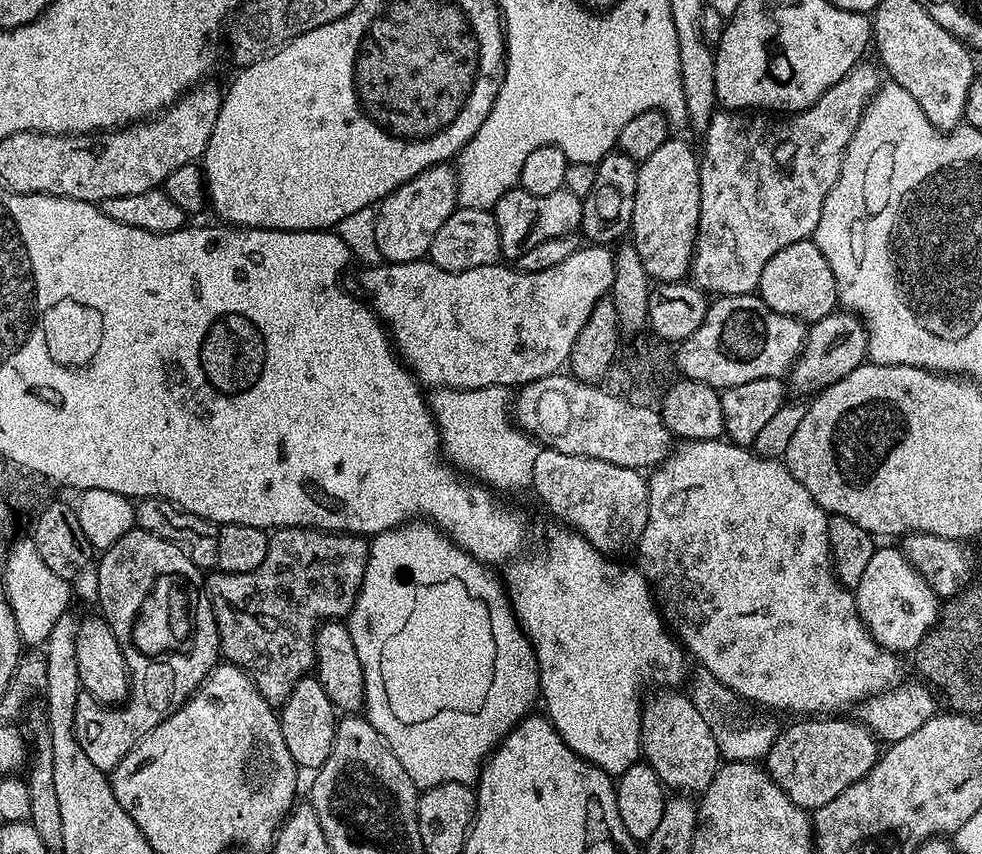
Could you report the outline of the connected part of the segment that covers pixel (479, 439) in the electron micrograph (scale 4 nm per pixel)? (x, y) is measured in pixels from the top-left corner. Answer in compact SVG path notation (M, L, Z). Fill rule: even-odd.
M438 388L431 395L430 407L440 431L440 447L453 468L464 474L476 472L475 479L493 489L532 488L534 461L541 445L517 428L510 411L509 389Z

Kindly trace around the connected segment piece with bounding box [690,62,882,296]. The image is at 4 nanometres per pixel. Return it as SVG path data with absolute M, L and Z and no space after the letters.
M861 62L852 67L842 79L834 82L818 102L814 102L809 108L804 109L787 117L788 120L783 124L783 119L773 118L768 114L745 114L740 110L718 110L710 118L708 129L702 133L704 140L704 152L699 153L700 161L700 217L698 218L698 235L696 235L696 248L692 251L692 266L690 269L691 283L697 288L704 289L705 293L715 294L716 296L747 296L755 293L760 286L762 278L762 269L765 268L766 262L778 254L785 246L792 246L799 240L807 240L811 237L813 230L818 226L818 218L822 218L822 206L826 206L826 194L834 190L834 182L838 182L842 162L844 161L844 151L848 148L850 138L862 118L862 114L873 103L877 92L881 91L880 76L882 72L875 63Z

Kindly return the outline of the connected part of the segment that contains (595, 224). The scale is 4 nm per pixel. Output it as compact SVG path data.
M613 150L607 152L595 168L594 186L583 198L584 205L579 231L583 239L593 245L612 246L621 239L619 236L623 232L625 235L632 227L634 190L638 190L638 164L637 161L631 160L625 152Z

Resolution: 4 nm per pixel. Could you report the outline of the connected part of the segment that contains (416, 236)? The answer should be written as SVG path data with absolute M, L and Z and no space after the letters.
M451 163L430 166L410 178L410 182L398 186L398 190L381 200L375 209L375 237L383 259L394 264L425 259L434 242L434 234L438 234L442 222L446 222L457 207L456 169Z

